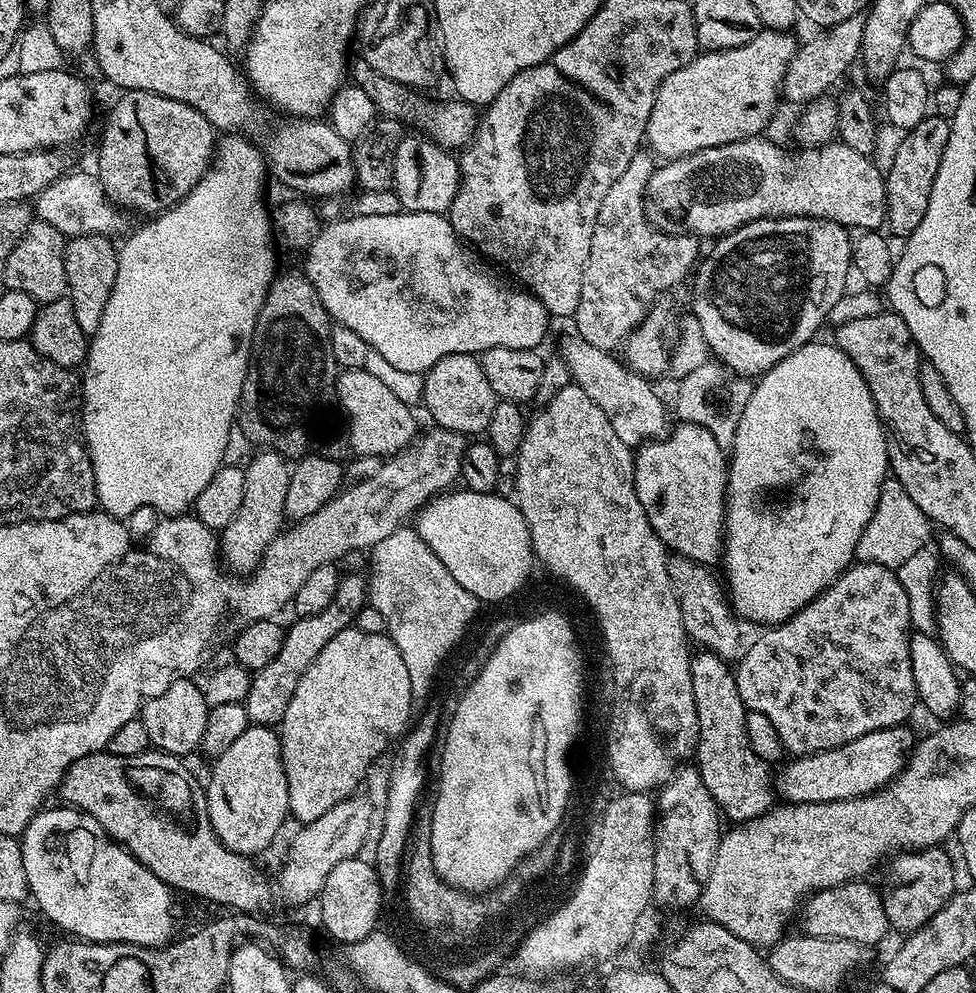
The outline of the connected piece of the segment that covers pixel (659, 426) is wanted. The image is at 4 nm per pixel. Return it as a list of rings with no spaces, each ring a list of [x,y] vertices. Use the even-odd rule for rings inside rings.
[[[570,332],[561,340],[558,355],[566,362],[573,383],[585,390],[586,395],[602,409],[610,426],[614,426],[614,434],[618,434],[622,442],[639,446],[649,440],[658,440],[669,431],[668,412],[664,409],[663,398],[652,389],[653,381],[629,370],[623,359],[615,360],[609,349],[590,346],[590,342],[579,333]]]

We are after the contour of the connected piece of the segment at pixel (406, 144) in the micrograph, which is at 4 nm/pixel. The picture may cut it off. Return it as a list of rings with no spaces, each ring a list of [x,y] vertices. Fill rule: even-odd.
[[[405,134],[397,142],[391,189],[398,194],[403,211],[447,213],[454,202],[454,194],[458,194],[459,185],[460,162],[449,149],[432,143],[423,134]]]

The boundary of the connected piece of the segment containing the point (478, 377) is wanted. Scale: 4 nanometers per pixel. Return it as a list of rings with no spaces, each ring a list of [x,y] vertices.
[[[450,354],[429,368],[424,376],[423,407],[428,407],[432,415],[431,423],[438,428],[451,432],[483,433],[490,422],[491,414],[498,401],[494,390],[490,390],[490,382],[486,382],[486,374],[482,374],[479,359],[472,354]]]

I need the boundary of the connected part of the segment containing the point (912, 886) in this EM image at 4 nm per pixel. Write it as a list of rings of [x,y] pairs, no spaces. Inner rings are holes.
[[[943,847],[921,848],[897,852],[883,865],[884,884],[882,895],[884,909],[891,931],[911,934],[917,932],[958,890],[956,868]]]

